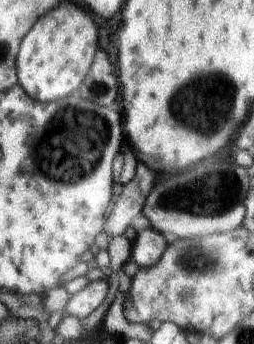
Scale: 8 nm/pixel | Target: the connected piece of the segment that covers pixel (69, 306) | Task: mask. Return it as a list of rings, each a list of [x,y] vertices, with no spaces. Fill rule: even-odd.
[[[107,279],[91,281],[77,293],[70,294],[66,303],[66,314],[84,320],[94,313],[104,303],[108,293]]]

